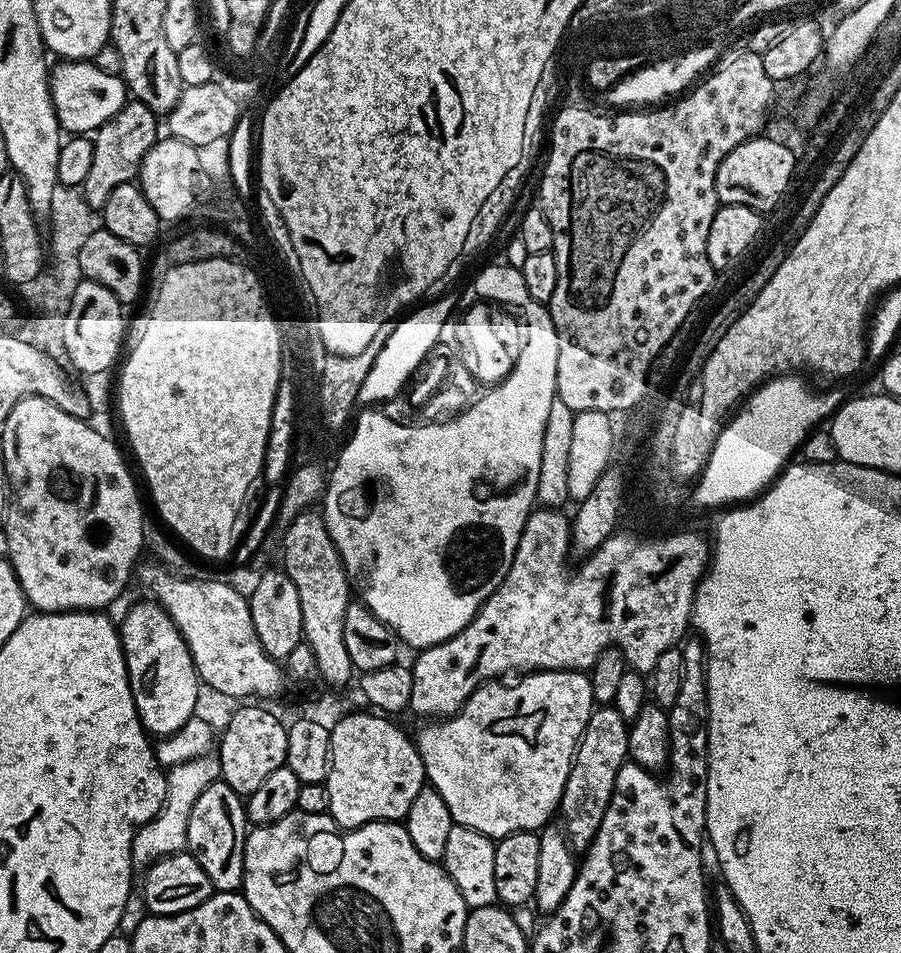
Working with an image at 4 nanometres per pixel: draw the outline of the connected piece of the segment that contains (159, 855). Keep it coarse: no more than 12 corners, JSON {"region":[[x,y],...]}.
{"region":[[207,754],[167,769],[166,798],[136,830],[132,862],[147,870],[185,851],[194,802],[220,779]]}

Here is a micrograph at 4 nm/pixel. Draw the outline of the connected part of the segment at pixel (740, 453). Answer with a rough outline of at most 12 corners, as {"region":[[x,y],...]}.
{"region":[[792,374],[755,389],[715,435],[696,507],[775,481],[839,407]]}

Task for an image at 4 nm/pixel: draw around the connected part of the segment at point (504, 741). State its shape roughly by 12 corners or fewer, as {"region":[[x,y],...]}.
{"region":[[584,672],[489,682],[414,743],[453,824],[553,819]]}

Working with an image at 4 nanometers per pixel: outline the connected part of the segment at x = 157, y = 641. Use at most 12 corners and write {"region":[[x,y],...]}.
{"region":[[144,598],[118,631],[140,725],[174,734],[197,711],[194,658]]}

